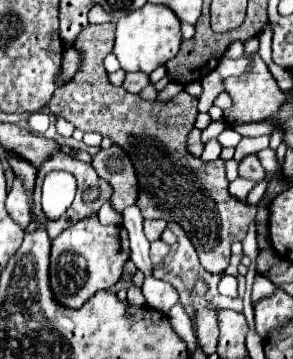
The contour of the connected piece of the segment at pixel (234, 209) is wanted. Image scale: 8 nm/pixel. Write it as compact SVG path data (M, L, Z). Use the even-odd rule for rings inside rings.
M115 22L87 26L73 44L77 50L81 50L81 68L69 84L53 92L53 98L47 106L51 114L67 118L69 122L73 122L75 128L81 128L81 132L99 132L102 137L113 138L113 142L119 138L117 144L129 152L137 170L137 206L143 218L163 218L167 222L179 222L191 238L201 266L211 274L223 274L229 266L231 244L245 238L249 224L257 216L257 206L243 204L229 194L223 160L205 164L201 158L193 158L189 152L185 152L185 136L193 128L193 122L197 118L195 98L191 98L187 92L179 92L177 98L167 104L153 104L125 92L123 88L113 86L107 80L103 58L111 52L113 40ZM153 114L157 114L157 120L153 120ZM133 138L137 138L137 144L131 142Z

